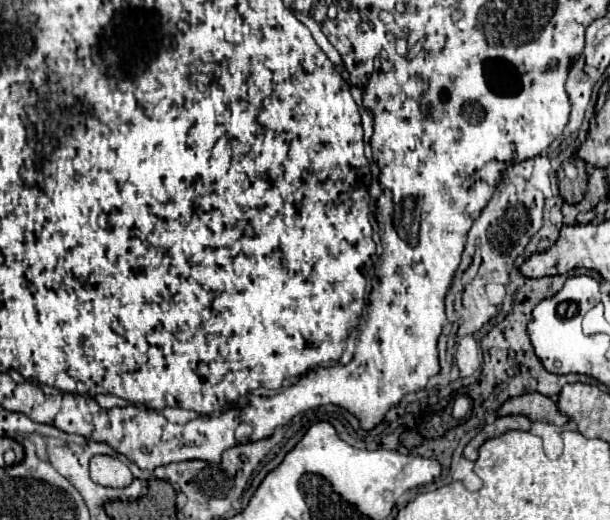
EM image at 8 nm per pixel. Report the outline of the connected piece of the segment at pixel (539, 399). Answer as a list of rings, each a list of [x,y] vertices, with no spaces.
[[[524,393],[518,397],[510,397],[498,409],[498,417],[504,415],[526,415],[530,421],[546,421],[554,425],[568,423],[568,419],[558,411],[556,403],[542,393]]]

